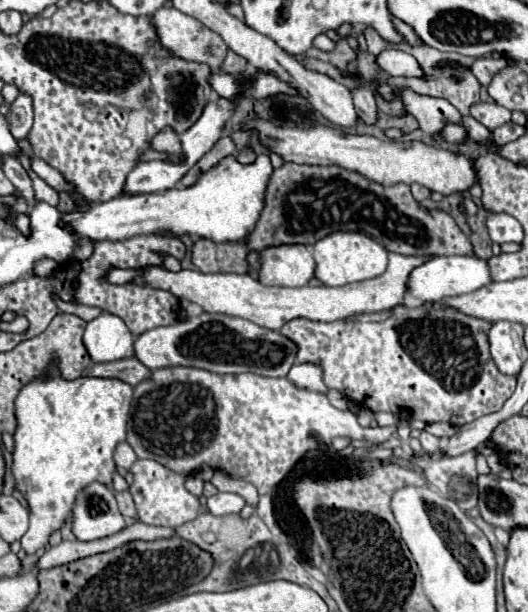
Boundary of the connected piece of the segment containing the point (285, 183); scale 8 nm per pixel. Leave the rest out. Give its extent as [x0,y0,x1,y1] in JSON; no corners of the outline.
[192,162,474,274]

